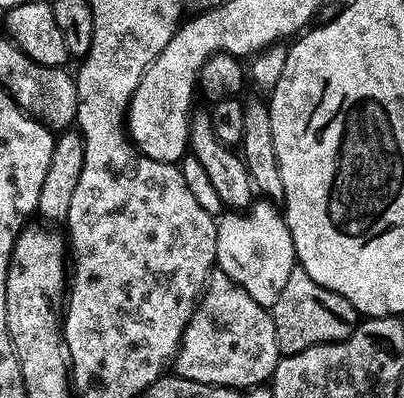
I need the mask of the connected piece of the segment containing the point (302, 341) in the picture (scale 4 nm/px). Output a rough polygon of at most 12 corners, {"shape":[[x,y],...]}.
{"shape":[[300,266],[273,303],[287,356],[345,340],[359,323],[347,298]]}

